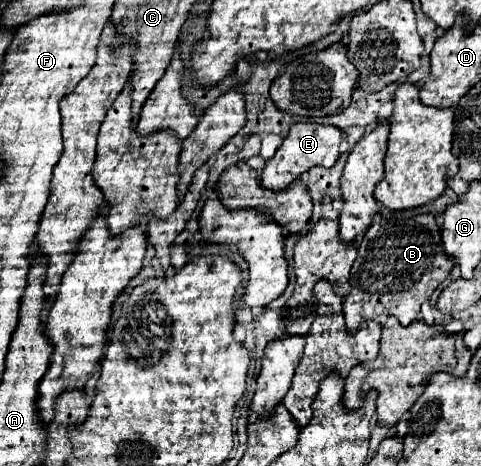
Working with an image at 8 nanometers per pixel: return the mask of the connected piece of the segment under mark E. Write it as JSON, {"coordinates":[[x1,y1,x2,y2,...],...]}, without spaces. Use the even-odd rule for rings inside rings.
{"coordinates":[[294,123,282,141,280,149,272,159,266,161,266,167,262,171,262,185,266,189,284,189,292,181,296,181,304,171,308,171,314,165,332,167,336,159,340,157,340,141,342,131,334,125,320,125,320,123]]}

